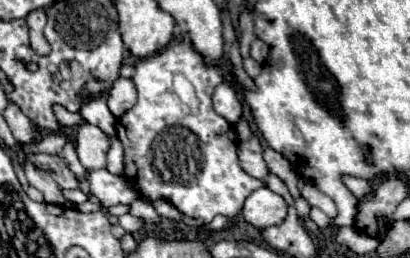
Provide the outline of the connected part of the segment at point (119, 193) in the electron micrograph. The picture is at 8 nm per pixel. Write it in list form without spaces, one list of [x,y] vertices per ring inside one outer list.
[[[100,168],[90,174],[90,192],[104,202],[104,206],[130,204],[132,202],[132,184],[124,178],[110,174],[106,168]]]

